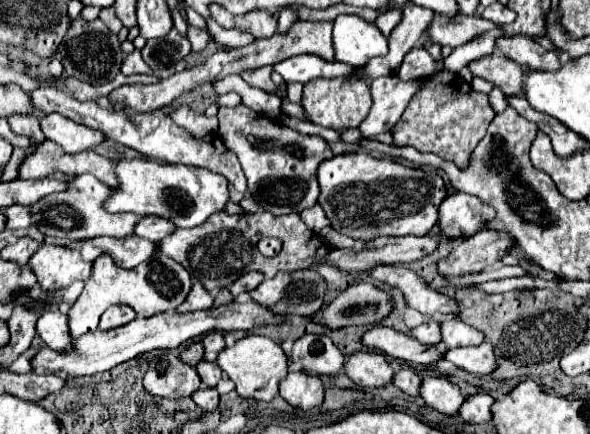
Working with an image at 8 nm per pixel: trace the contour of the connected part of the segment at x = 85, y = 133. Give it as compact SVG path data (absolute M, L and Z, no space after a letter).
M49 113L43 119L39 119L39 123L41 123L41 131L45 133L45 137L61 145L67 153L87 151L103 141L101 131L89 129L59 113Z

